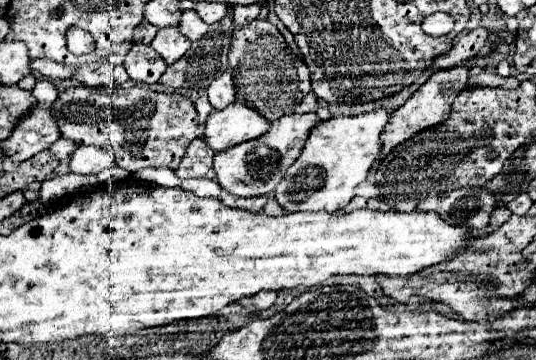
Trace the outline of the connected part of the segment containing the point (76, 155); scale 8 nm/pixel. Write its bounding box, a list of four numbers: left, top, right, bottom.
[68,147,114,175]

